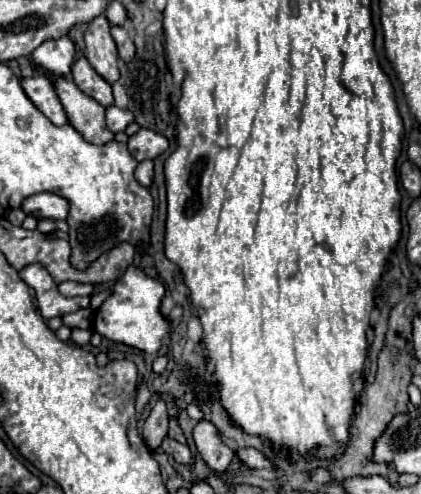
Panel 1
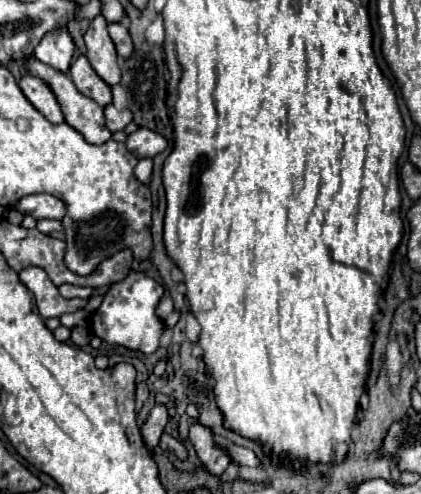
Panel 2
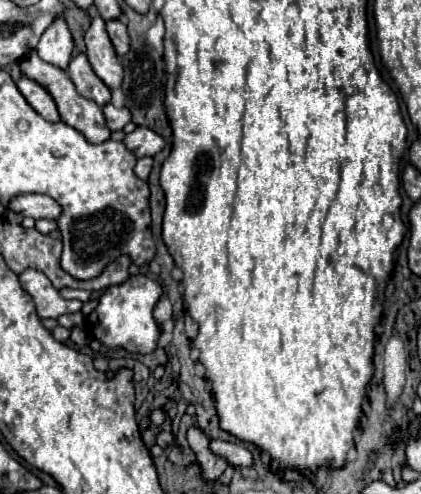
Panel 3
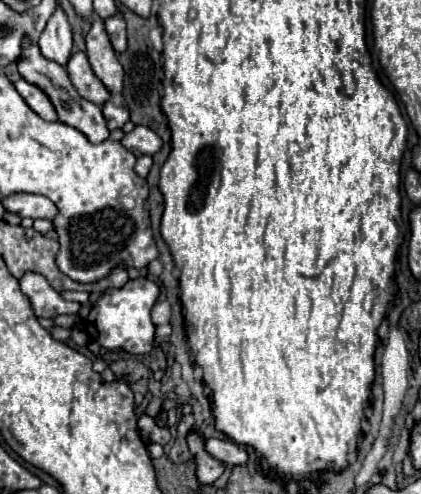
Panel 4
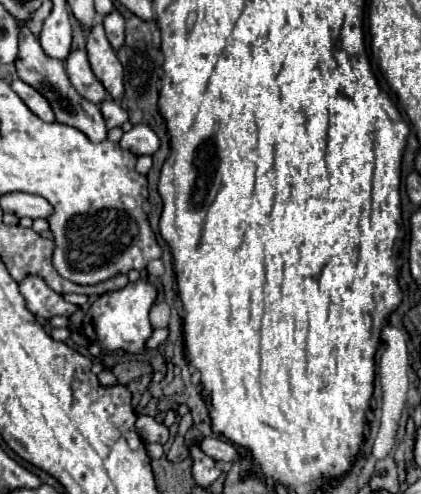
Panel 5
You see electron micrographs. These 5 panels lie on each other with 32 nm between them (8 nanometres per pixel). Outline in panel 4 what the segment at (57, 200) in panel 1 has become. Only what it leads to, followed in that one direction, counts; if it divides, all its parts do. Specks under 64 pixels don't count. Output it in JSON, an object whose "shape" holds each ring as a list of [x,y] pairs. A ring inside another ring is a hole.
{"shape":[[[12,194],[2,200],[2,206],[6,212],[14,212],[18,216],[30,216],[30,218],[54,218],[56,206],[46,198],[38,194]]]}

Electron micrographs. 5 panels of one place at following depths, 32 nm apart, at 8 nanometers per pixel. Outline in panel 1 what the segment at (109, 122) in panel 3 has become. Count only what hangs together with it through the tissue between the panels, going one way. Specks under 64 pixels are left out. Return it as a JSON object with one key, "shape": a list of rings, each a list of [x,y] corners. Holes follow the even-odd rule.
{"shape":[[[108,106],[106,108],[106,126],[110,128],[110,132],[122,132],[126,130],[126,126],[134,120],[130,110],[120,110],[116,106]]]}

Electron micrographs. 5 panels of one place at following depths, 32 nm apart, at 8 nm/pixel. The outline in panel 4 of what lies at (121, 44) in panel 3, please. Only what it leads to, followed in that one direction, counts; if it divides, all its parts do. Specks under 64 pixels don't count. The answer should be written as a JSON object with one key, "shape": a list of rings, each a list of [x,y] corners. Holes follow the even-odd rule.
{"shape":[[[120,14],[110,16],[108,20],[104,20],[104,26],[106,26],[108,38],[110,38],[114,50],[124,52],[126,50],[126,24],[124,24],[124,18]]]}

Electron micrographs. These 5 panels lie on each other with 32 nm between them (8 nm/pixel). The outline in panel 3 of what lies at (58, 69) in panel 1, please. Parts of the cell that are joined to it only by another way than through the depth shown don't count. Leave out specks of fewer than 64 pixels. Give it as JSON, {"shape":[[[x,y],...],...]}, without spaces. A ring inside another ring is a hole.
{"shape":[[[56,16],[56,20],[52,20],[52,28],[44,32],[44,36],[36,46],[38,56],[58,68],[68,68],[68,62],[72,58],[72,48],[74,42],[64,16]]]}

